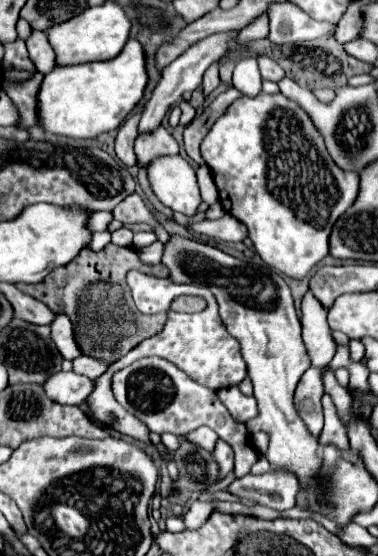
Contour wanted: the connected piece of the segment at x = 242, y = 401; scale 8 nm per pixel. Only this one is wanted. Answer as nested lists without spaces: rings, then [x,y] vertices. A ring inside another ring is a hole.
[[[228,388],[218,392],[220,402],[228,408],[228,412],[238,420],[238,422],[248,422],[258,414],[258,404],[254,398],[244,396],[238,388]]]

